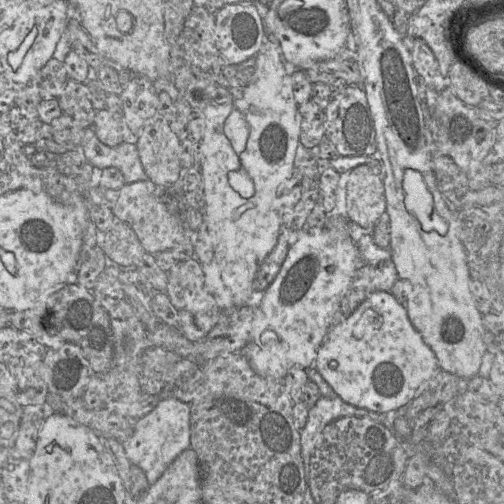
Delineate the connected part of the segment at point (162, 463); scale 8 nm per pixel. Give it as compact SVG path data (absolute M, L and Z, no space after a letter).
M175 397L160 399L155 408L134 421L134 432L132 436L122 443L127 459L140 467L149 483L154 484L176 457L184 450L190 448L190 407L189 404Z

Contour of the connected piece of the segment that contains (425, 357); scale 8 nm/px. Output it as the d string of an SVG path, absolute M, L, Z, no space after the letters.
M385 291L373 292L342 323L328 332L313 366L341 400L376 413L406 407L418 388L440 369L435 354L409 320L405 304Z

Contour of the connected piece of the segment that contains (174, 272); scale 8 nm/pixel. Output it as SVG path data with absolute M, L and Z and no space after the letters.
M195 258L176 261L168 272L165 290L172 305L179 311L179 331L189 341L205 337L218 321L220 309L214 297L205 288L205 277L201 263Z

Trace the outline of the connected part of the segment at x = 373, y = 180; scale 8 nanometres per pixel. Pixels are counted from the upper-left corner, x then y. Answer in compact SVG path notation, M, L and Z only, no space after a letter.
M368 164L351 170L346 194L348 218L364 229L372 229L386 212L384 181Z

